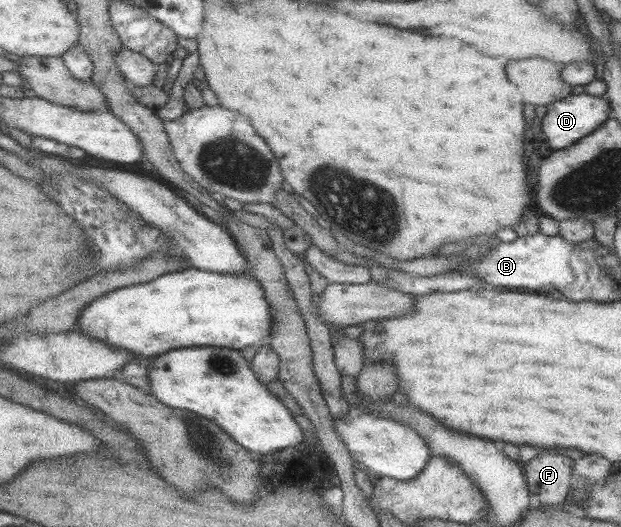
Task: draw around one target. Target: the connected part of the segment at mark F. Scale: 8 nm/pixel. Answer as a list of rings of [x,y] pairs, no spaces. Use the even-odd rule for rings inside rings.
[[[554,446],[553,448],[539,448],[537,449],[536,456],[524,463],[524,477],[528,491],[529,493],[536,493],[538,495],[540,506],[560,508],[564,497],[569,495],[568,490],[573,460],[568,456],[565,457],[557,453],[555,449],[559,448],[558,446]]]

